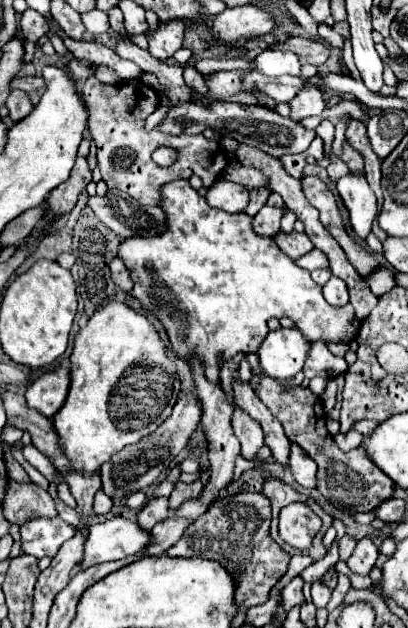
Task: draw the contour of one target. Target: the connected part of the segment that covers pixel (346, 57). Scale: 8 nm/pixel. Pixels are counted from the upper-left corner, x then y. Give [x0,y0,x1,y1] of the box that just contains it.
[342,38,361,80]

